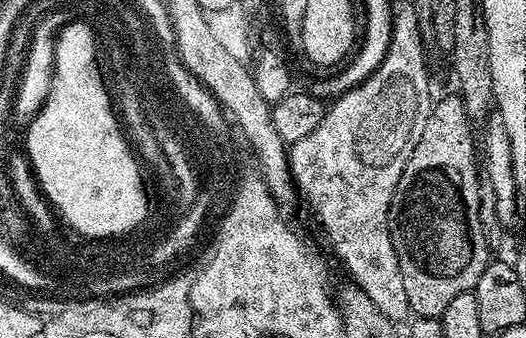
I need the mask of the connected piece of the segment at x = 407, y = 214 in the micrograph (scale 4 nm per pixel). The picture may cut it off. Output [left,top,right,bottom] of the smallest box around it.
[389,96,489,318]

